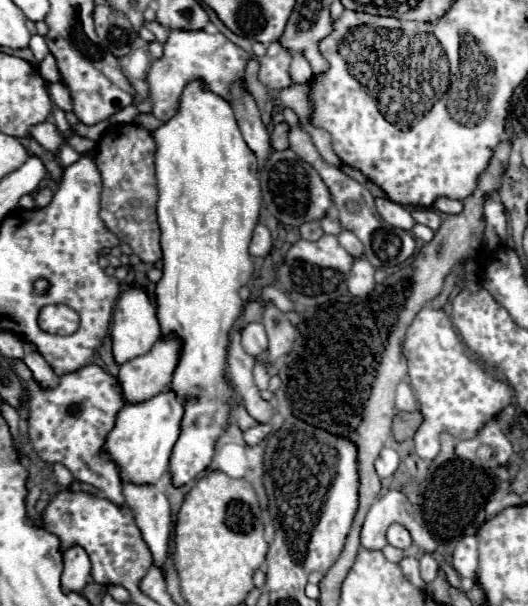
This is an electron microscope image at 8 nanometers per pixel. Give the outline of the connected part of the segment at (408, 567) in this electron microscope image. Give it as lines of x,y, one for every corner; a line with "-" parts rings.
403,558
403,560
401,560
401,570
403,570
403,574
407,576
407,580
409,580
415,588
425,590
425,582
423,582
421,576
419,576
419,560
415,560
415,558

